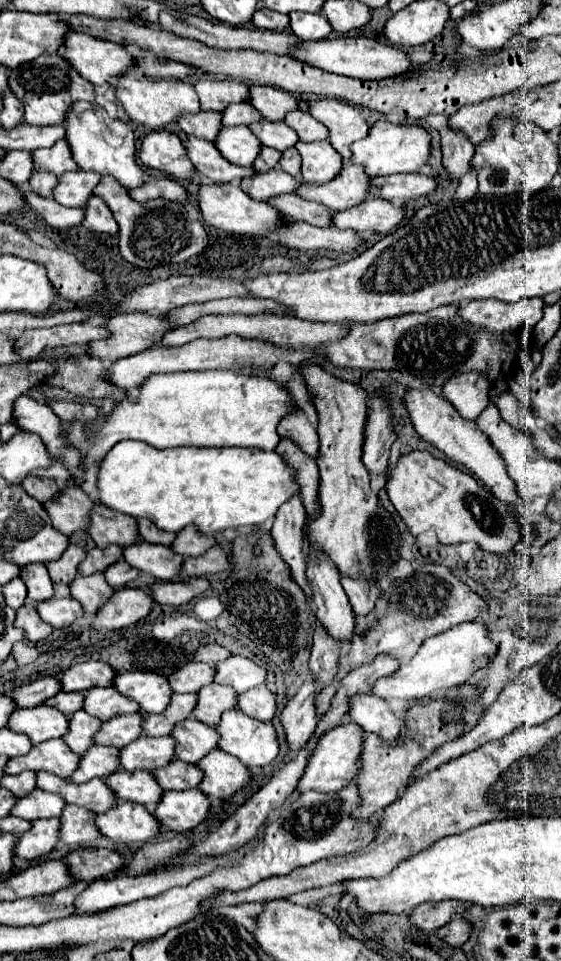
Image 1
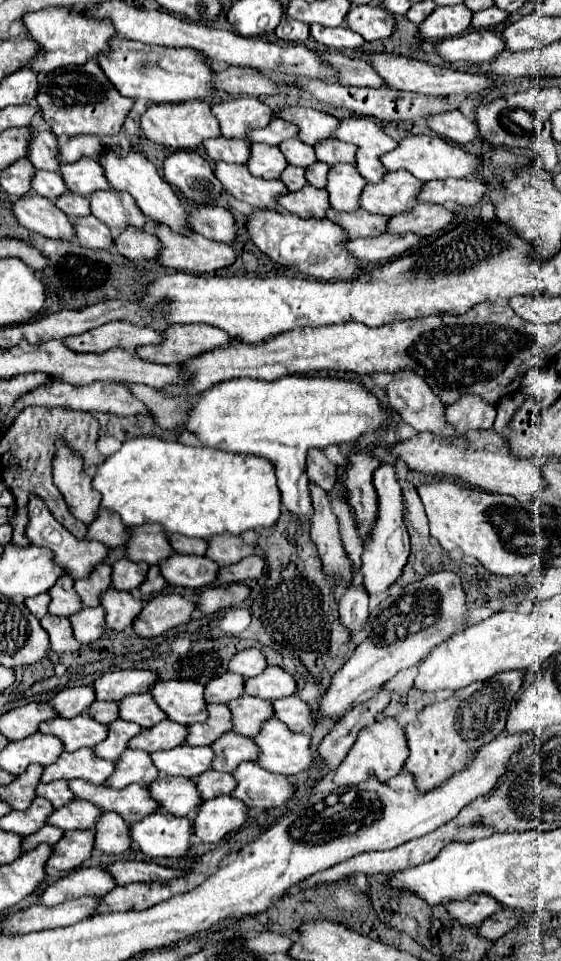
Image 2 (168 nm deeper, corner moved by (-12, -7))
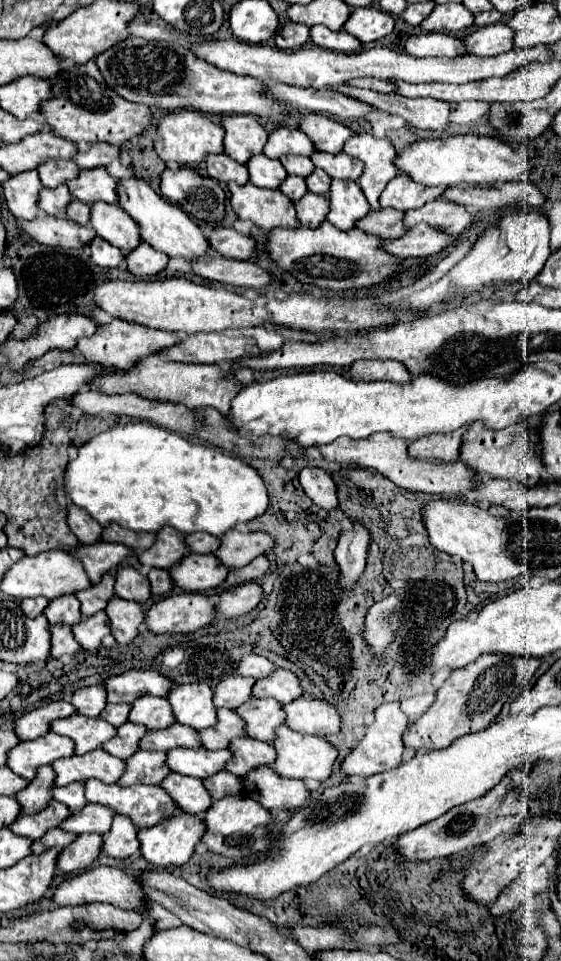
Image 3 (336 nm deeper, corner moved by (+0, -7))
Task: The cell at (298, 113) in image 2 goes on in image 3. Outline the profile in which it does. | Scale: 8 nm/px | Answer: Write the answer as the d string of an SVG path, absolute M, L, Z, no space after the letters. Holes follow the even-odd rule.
M304 114L300 118L298 128L312 140L314 148L320 152L336 154L342 150L342 144L348 136L352 136L352 130L344 124L324 116L324 114Z

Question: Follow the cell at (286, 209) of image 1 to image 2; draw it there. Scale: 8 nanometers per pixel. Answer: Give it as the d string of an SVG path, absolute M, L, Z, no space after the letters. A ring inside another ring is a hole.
M362 208L356 212L348 212L348 214L340 214L336 210L328 210L328 218L336 224L340 224L342 228L348 230L348 234L352 238L366 238L366 236L380 236L386 232L388 228L388 216L380 216L380 214L370 214L364 212Z

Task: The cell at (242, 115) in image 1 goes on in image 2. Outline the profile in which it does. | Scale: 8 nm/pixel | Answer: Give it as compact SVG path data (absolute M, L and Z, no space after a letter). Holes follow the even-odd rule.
M274 118L266 128L252 130L248 136L250 136L250 142L262 142L262 144L268 144L268 146L280 146L280 142L296 138L298 128L292 122L286 122L282 118Z

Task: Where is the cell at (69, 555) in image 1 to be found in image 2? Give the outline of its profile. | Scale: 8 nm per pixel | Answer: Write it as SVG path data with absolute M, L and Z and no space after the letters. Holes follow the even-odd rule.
M98 564L88 578L76 580L76 592L80 594L84 606L100 606L100 596L112 588L110 574L112 574L110 564Z

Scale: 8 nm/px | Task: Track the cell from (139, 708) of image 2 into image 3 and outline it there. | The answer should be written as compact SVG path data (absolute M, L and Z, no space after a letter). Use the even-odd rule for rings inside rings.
M140 696L130 704L130 714L128 720L134 724L142 724L148 730L164 728L174 724L172 708L166 702L166 698L156 698L156 696Z

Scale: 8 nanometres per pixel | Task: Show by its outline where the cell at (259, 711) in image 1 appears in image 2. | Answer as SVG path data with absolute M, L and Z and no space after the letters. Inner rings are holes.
M296 694L274 700L272 706L274 706L274 716L282 720L292 732L304 732L316 724L316 716L310 710L310 706L302 702Z

